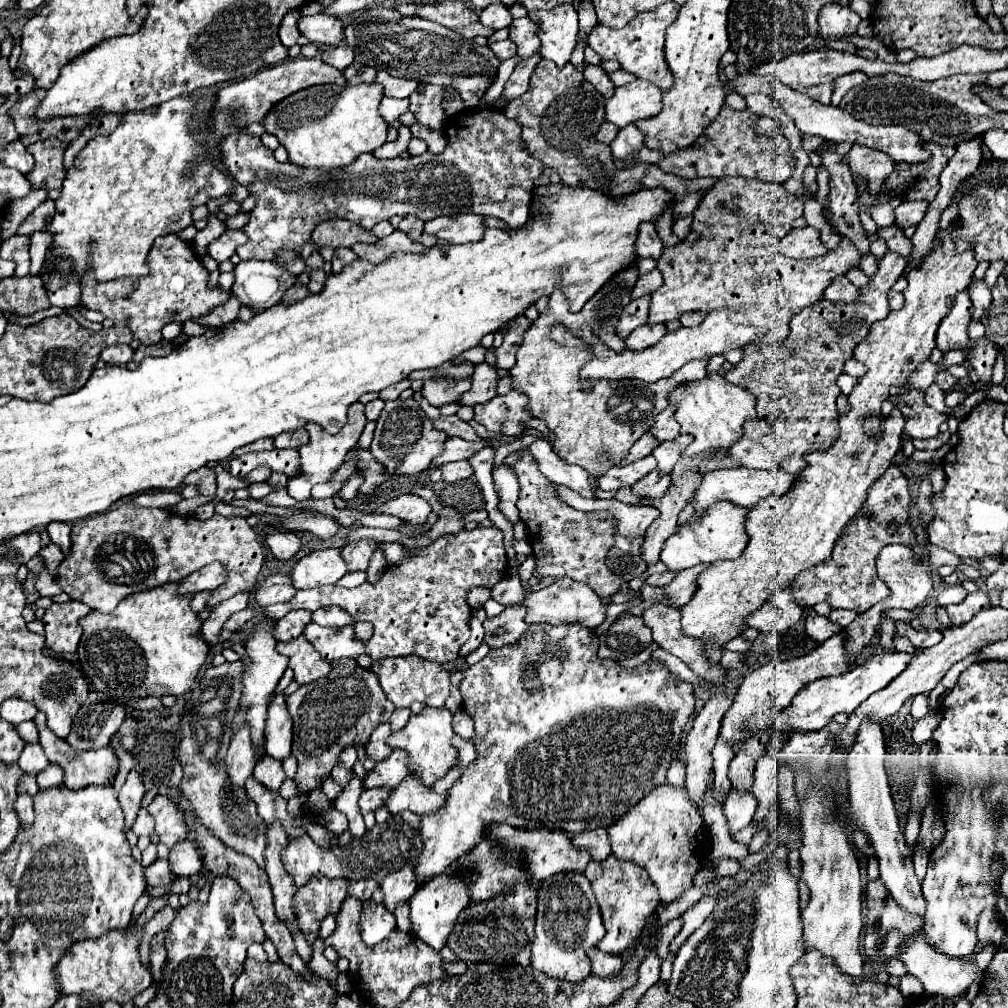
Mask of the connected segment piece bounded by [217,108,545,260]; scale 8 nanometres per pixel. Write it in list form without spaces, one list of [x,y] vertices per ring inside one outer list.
[[[479,108],[465,110],[455,116],[449,116],[449,124],[445,124],[445,140],[447,146],[441,154],[425,152],[421,156],[409,158],[391,158],[377,160],[373,154],[361,154],[353,164],[335,170],[317,170],[317,168],[297,168],[291,162],[277,162],[273,152],[263,146],[261,138],[241,130],[241,134],[231,134],[219,142],[217,150],[227,174],[237,180],[241,186],[255,196],[255,208],[249,212],[249,222],[243,226],[247,234],[247,244],[237,248],[241,252],[241,260],[273,260],[273,254],[279,250],[295,250],[299,252],[303,242],[311,238],[313,228],[327,218],[345,218],[367,230],[371,230],[377,222],[389,220],[391,216],[407,216],[415,214],[419,220],[433,220],[437,216],[457,216],[465,212],[495,216],[503,220],[509,228],[523,226],[529,218],[529,206],[533,198],[535,178],[541,176],[543,164],[529,156],[521,146],[521,126],[515,120],[509,120],[499,108]]]

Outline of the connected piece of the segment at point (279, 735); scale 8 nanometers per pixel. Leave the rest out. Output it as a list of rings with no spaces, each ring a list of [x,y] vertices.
[[[277,694],[269,704],[269,716],[265,728],[267,756],[273,756],[275,760],[285,760],[291,754],[291,742],[293,742],[291,728],[293,722],[289,710],[285,708],[285,698],[283,694]]]

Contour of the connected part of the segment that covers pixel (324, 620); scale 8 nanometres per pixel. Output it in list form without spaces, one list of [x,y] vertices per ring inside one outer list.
[[[337,606],[315,610],[311,616],[313,616],[313,622],[317,622],[321,626],[345,626],[345,624],[353,624],[351,616],[347,612],[343,612],[341,608],[337,608]]]

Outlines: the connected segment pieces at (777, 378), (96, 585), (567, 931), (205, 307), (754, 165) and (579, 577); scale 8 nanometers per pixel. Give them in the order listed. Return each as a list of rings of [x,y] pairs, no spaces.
[[[887,252],[885,258],[879,264],[877,274],[869,280],[865,288],[861,288],[861,296],[857,302],[841,304],[841,302],[829,302],[821,300],[805,310],[801,310],[797,316],[791,318],[791,334],[787,340],[779,344],[755,344],[749,343],[743,348],[743,360],[735,368],[724,376],[729,382],[743,386],[757,398],[757,418],[747,420],[743,428],[741,440],[733,444],[729,452],[733,452],[733,460],[745,468],[761,468],[761,470],[783,470],[783,472],[801,472],[805,468],[805,454],[815,450],[825,450],[829,444],[833,444],[839,436],[837,428],[837,406],[835,400],[841,394],[837,386],[837,376],[843,374],[843,366],[849,358],[853,358],[853,348],[865,340],[869,334],[869,328],[873,322],[883,320],[889,314],[887,304],[887,292],[897,282],[899,276],[903,276],[905,260],[897,256],[895,252]]]
[[[123,504],[115,510],[103,512],[101,516],[89,516],[85,520],[79,520],[73,524],[71,530],[71,552],[65,556],[65,560],[57,566],[55,582],[67,592],[73,600],[79,600],[87,604],[91,610],[97,612],[113,612],[115,606],[129,594],[149,590],[163,586],[167,582],[177,582],[199,568],[203,568],[209,562],[221,562],[229,568],[229,578],[225,584],[221,584],[211,600],[209,606],[217,606],[229,596],[235,596],[235,592],[247,592],[253,590],[257,584],[257,574],[263,566],[263,548],[257,542],[257,534],[241,516],[221,516],[213,514],[209,520],[197,520],[195,516],[179,516],[161,508],[137,508],[133,504]]]
[[[565,872],[543,880],[539,890],[539,908],[535,924],[535,940],[531,966],[539,972],[545,972],[549,978],[581,982],[591,974],[591,964],[587,958],[587,948],[599,944],[605,936],[605,926],[601,922],[601,912],[591,890],[589,880],[579,872]]]
[[[175,234],[155,240],[147,264],[151,272],[143,278],[119,278],[101,284],[93,280],[93,272],[89,272],[89,276],[81,280],[83,306],[103,312],[105,318],[115,322],[115,326],[127,326],[145,346],[161,342],[161,328],[165,324],[185,322],[191,318],[197,320],[231,298],[231,292],[209,284],[209,272],[199,262],[191,244],[179,240]]]
[[[723,106],[719,116],[707,126],[707,132],[703,132],[703,136],[707,136],[705,146],[701,148],[691,146],[667,154],[659,160],[659,168],[689,180],[705,178],[705,176],[715,176],[715,178],[743,176],[743,178],[757,178],[757,180],[783,184],[793,174],[793,168],[791,164],[781,164],[779,140],[773,140],[769,136],[757,136],[753,130],[753,122],[757,122],[757,114],[749,112],[747,108],[737,112]]]
[[[527,450],[511,452],[505,458],[505,464],[517,472],[519,480],[519,518],[525,522],[529,530],[529,544],[533,548],[535,558],[535,570],[539,578],[551,576],[555,580],[569,576],[571,580],[589,584],[593,592],[599,596],[613,596],[621,580],[605,566],[605,556],[609,548],[613,546],[613,536],[617,532],[617,522],[607,512],[579,512],[565,504],[553,486],[541,472],[535,462],[535,458]]]

